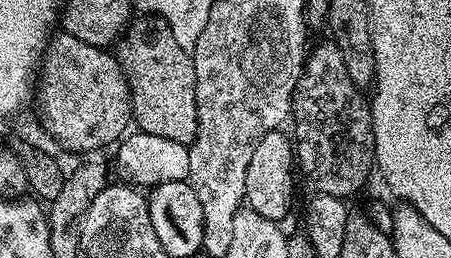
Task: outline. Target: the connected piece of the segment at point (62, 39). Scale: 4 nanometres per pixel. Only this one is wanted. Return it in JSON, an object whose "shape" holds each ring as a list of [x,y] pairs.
{"shape":[[[64,32],[50,37],[39,67],[35,102],[41,105],[40,121],[62,151],[112,147],[130,129],[133,105],[129,81],[120,61],[109,53],[108,49],[83,44],[83,40]]]}

